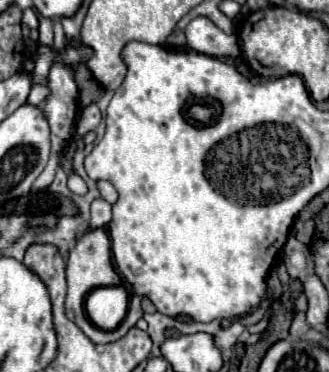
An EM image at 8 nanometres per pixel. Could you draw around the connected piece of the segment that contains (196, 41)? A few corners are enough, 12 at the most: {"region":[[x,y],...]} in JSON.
{"region":[[208,17],[186,27],[188,45],[212,57],[238,57],[242,45]]}

